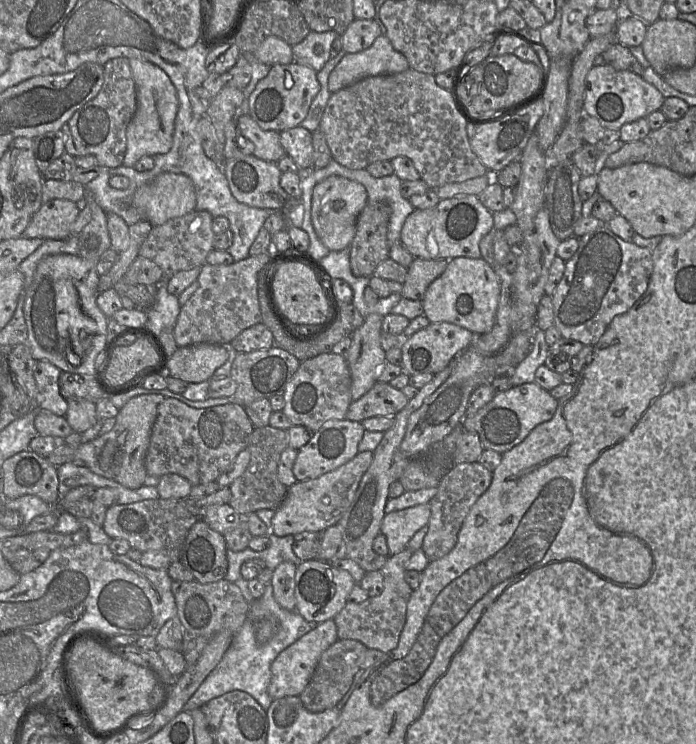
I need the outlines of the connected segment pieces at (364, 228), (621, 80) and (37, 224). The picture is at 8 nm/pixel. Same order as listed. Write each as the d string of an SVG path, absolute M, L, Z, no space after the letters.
M387 201L368 202L356 221L355 236L350 245L350 266L357 277L373 276L376 267L389 258L390 244L388 241L388 227L391 207Z
M599 64L587 74L583 112L596 118L605 129L619 130L626 123L647 118L652 112L660 110L664 100L661 92L641 76Z
M64 199L46 201L34 214L23 236L26 238L66 239L80 213L78 203Z

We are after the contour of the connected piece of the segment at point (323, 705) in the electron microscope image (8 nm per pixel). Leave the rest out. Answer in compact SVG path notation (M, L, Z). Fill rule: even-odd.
M338 639L323 652L313 676L300 694L303 706L310 712L322 712L336 707L353 684L354 677L362 670L368 648L357 640Z

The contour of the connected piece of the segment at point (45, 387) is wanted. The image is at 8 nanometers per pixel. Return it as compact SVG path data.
M38 361L34 370L37 407L57 416L65 416L68 409L68 401L61 395L59 389L61 372L58 367L48 361Z

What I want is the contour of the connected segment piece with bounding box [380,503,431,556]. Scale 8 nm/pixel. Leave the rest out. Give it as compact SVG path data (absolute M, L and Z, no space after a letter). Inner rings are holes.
M429 503L386 513L381 523L380 533L386 537L389 556L407 547L413 535L427 526L430 513Z

